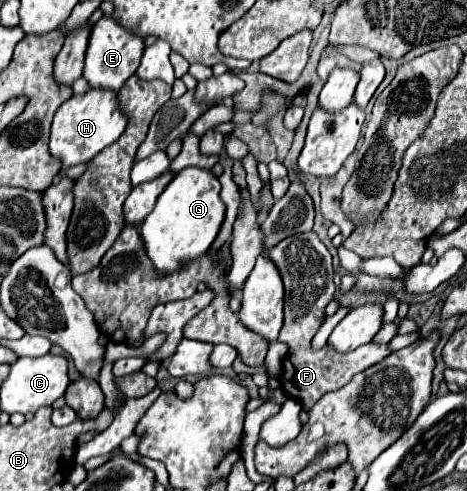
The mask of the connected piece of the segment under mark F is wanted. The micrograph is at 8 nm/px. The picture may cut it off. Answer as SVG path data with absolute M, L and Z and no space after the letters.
M316 232L294 234L270 250L270 256L284 280L286 302L284 302L284 328L280 330L278 340L290 346L290 352L284 360L284 374L280 376L282 390L302 402L304 410L310 410L314 402L326 392L338 390L352 380L354 374L370 368L384 360L390 350L386 344L370 344L370 348L356 348L348 354L340 354L334 348L326 346L318 352L310 348L310 340L324 322L324 308L332 300L334 294L334 278L332 278L332 256L326 250L324 242Z

